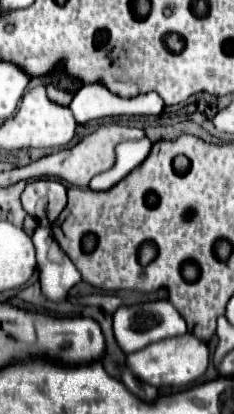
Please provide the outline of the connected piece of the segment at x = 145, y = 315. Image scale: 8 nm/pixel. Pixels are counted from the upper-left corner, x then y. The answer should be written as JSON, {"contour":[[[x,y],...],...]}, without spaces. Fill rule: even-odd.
{"contour":[[[168,300],[144,302],[144,304],[134,304],[134,306],[123,305],[114,313],[112,319],[116,342],[126,354],[130,354],[134,350],[142,350],[148,344],[170,338],[170,336],[182,336],[186,330],[184,318],[178,314],[178,310]]]}

